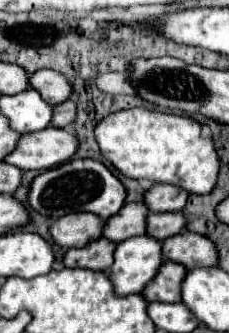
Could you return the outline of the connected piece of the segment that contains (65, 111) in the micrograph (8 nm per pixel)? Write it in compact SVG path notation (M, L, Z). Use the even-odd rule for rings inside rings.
M64 101L54 107L54 119L52 119L54 127L68 127L74 123L74 119L76 119L76 103L74 101Z

